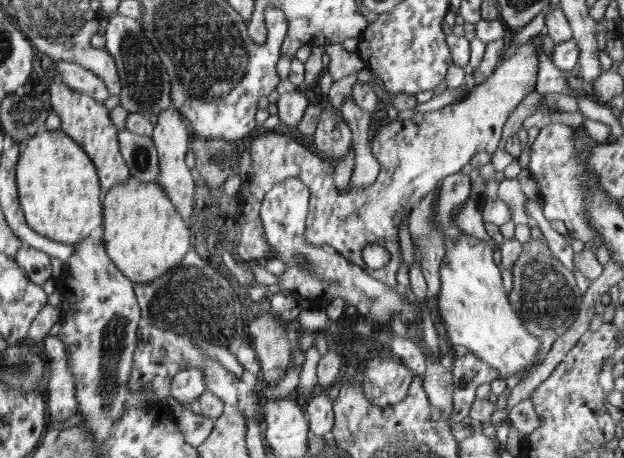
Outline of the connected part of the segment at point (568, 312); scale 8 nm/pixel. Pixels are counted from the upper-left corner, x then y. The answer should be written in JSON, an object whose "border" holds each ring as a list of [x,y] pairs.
{"border":[[[534,226],[531,228],[531,234],[530,241],[523,244],[522,254],[511,269],[513,288],[509,293],[509,300],[529,333],[541,339],[537,359],[533,363],[533,367],[536,367],[546,357],[547,351],[550,351],[556,338],[575,322],[581,308],[583,294],[576,286],[572,270],[568,270],[551,253],[540,228]]]}

